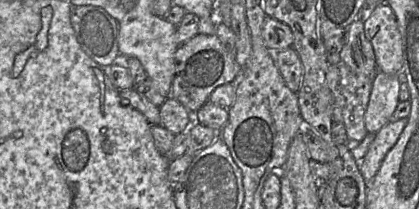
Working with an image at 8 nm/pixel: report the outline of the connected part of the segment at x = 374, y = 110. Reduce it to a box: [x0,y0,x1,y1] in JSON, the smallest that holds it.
[364,71,401,133]

